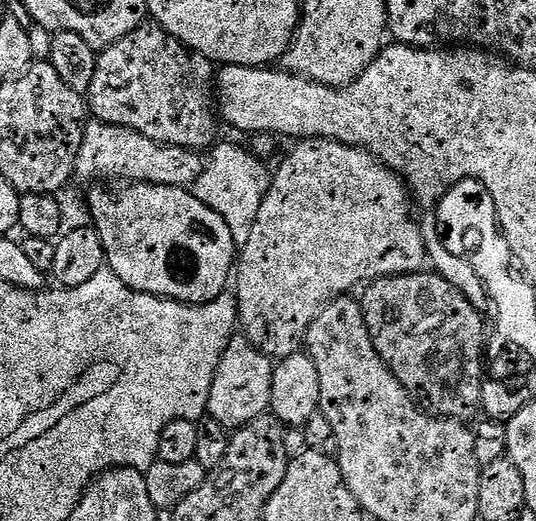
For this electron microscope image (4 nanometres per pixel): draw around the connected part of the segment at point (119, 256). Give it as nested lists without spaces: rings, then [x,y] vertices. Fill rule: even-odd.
[[[139,183],[136,185],[126,186],[126,191],[121,191],[118,195],[112,195],[108,191],[108,186],[97,185],[93,192],[89,195],[89,211],[93,214],[91,219],[92,226],[96,227],[99,237],[105,246],[105,261],[108,270],[115,274],[131,288],[132,291],[142,291],[148,295],[157,295],[160,299],[173,299],[176,303],[210,303],[215,301],[215,297],[226,294],[228,285],[231,283],[231,276],[235,271],[235,260],[238,258],[239,249],[235,245],[235,241],[231,237],[231,229],[227,229],[227,221],[223,221],[223,217],[219,217],[219,213],[215,213],[215,209],[211,209],[207,205],[203,205],[203,201],[197,199],[196,194],[192,190],[184,187],[172,187],[171,185],[155,185],[154,183]]]

